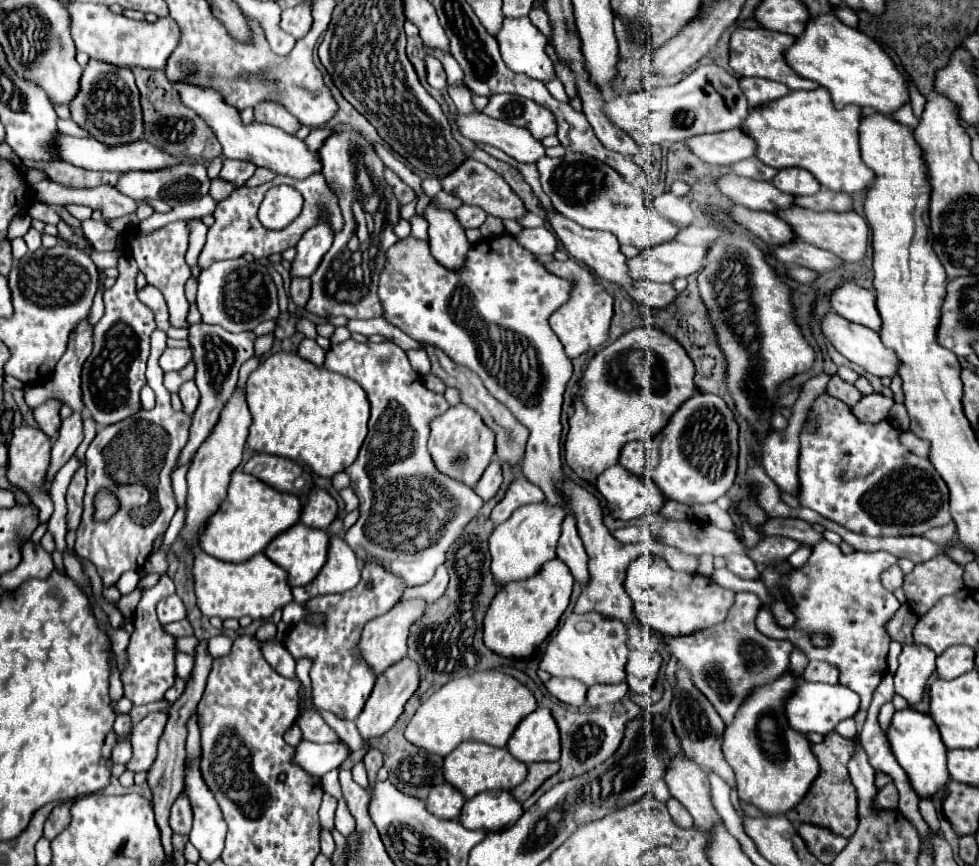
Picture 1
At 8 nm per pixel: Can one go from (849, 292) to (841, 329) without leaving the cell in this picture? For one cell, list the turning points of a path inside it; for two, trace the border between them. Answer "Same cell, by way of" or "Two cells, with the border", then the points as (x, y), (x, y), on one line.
Two cells, with the border (830, 311), (855, 324), (861, 324), (861, 326), (866, 326), (878, 332)

